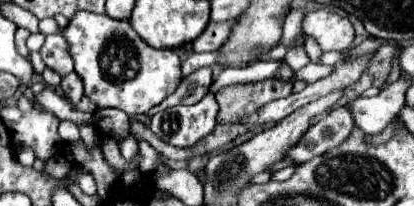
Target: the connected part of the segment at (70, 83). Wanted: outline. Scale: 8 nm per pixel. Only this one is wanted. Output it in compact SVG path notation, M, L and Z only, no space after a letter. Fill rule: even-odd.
M71 72L71 74L63 76L61 90L67 100L71 100L73 104L79 104L79 100L83 98L83 80L75 72Z

